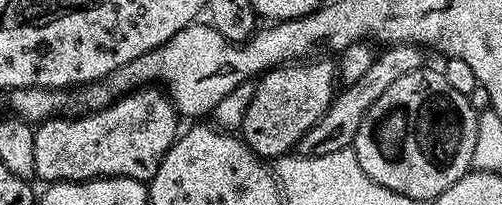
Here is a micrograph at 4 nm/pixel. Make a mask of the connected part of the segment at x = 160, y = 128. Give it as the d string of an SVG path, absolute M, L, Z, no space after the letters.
M145 86L113 100L96 112L76 114L71 118L60 114L37 123L34 128L35 179L58 184L62 180L96 180L100 176L125 176L151 182L154 174L158 174L158 166L162 166L162 158L176 140L176 120L178 121L178 113L168 99L168 93L156 86Z

